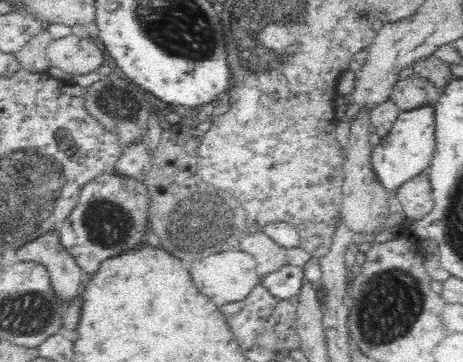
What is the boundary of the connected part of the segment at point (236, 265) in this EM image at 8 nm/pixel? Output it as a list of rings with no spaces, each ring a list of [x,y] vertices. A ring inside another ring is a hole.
[[[234,247],[232,257],[204,257],[189,261],[188,265],[194,283],[218,306],[244,299],[260,284],[256,259],[241,248],[235,250]]]

